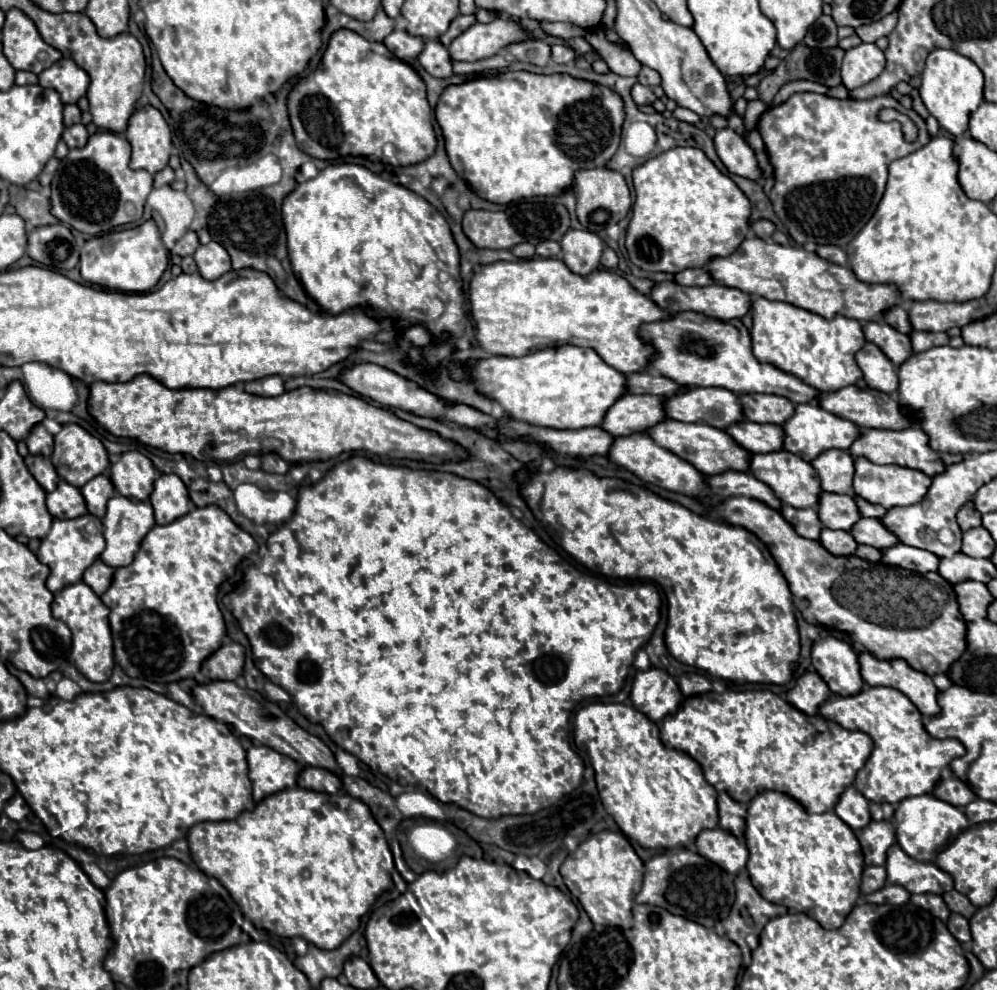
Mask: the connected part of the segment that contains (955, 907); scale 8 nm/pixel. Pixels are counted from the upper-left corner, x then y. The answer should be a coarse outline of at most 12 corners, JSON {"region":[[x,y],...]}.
{"region":[[956,889],[944,893],[952,913],[960,913],[966,919],[974,915],[976,907],[968,897]]}

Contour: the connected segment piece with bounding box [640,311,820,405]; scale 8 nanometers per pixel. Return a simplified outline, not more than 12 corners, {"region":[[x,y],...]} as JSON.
{"region":[[674,313],[642,325],[650,369],[688,387],[812,403],[818,389],[760,363],[742,319]]}

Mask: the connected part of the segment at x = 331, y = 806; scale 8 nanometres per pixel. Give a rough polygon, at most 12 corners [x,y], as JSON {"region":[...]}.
{"region":[[284,789],[188,831],[258,929],[336,949],[390,887],[368,805]]}

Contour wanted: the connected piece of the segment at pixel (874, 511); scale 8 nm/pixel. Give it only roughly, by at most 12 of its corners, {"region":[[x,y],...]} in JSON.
{"region":[[856,497],[862,517],[882,519],[884,507]]}

